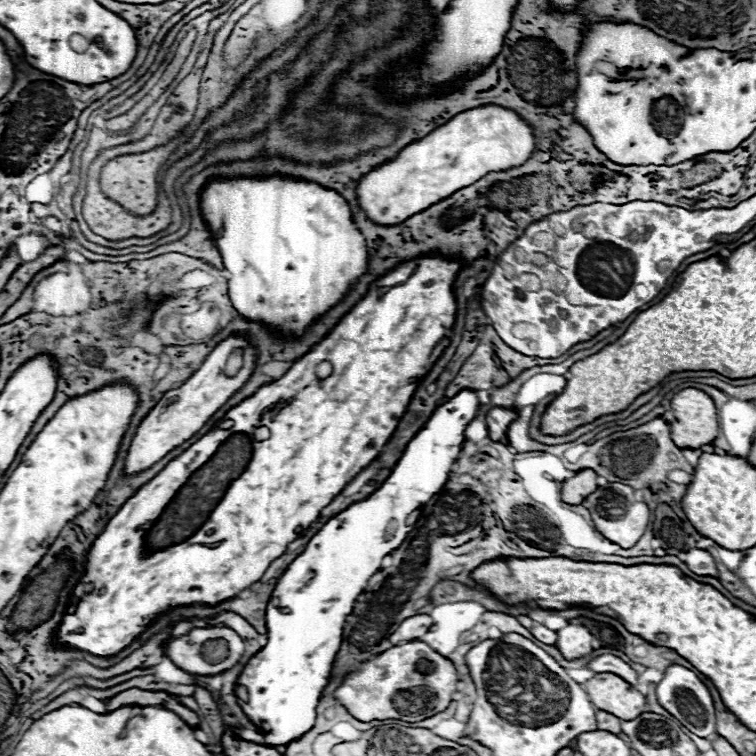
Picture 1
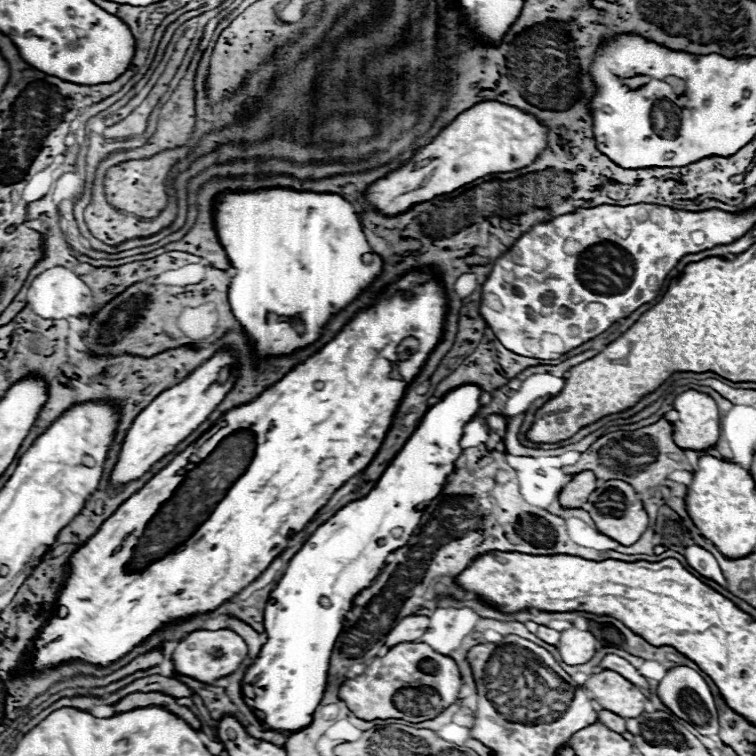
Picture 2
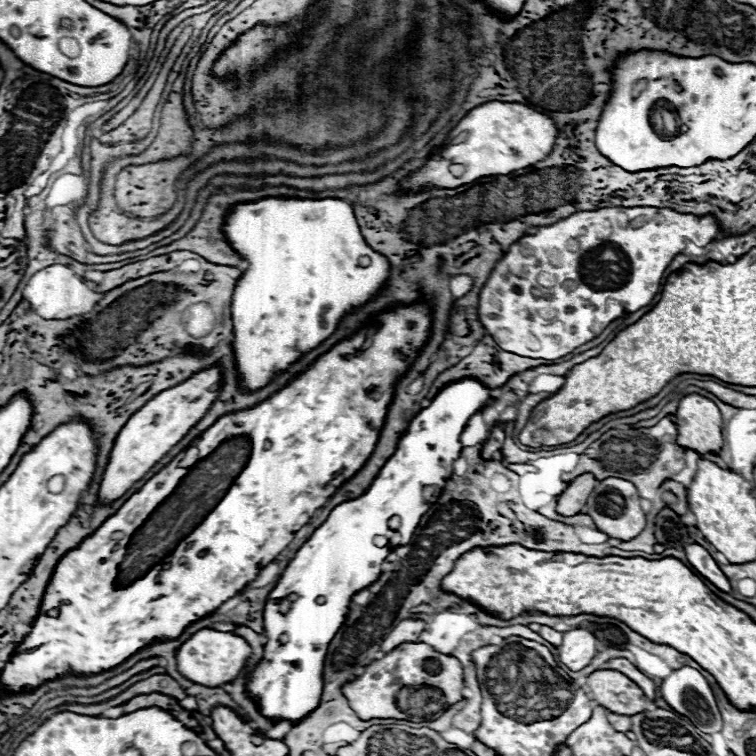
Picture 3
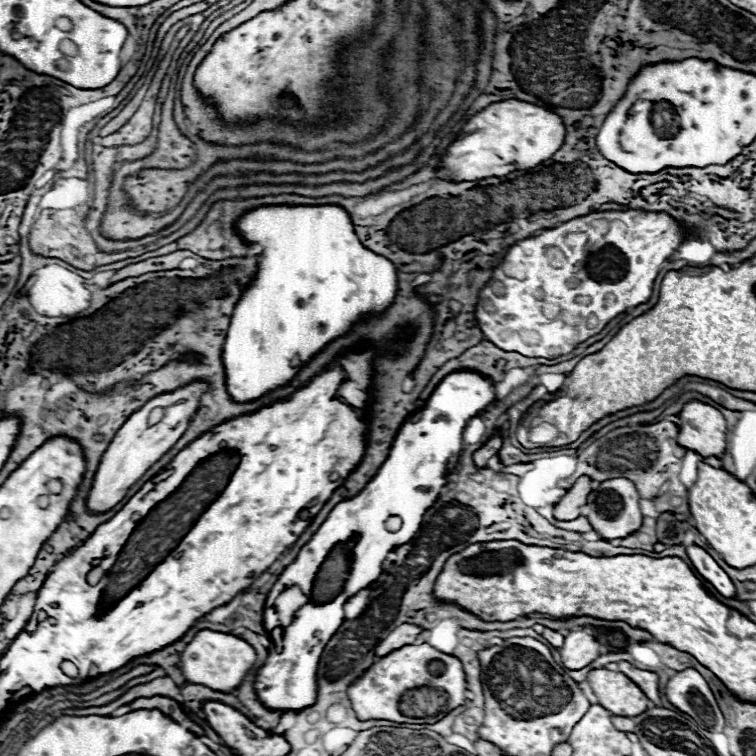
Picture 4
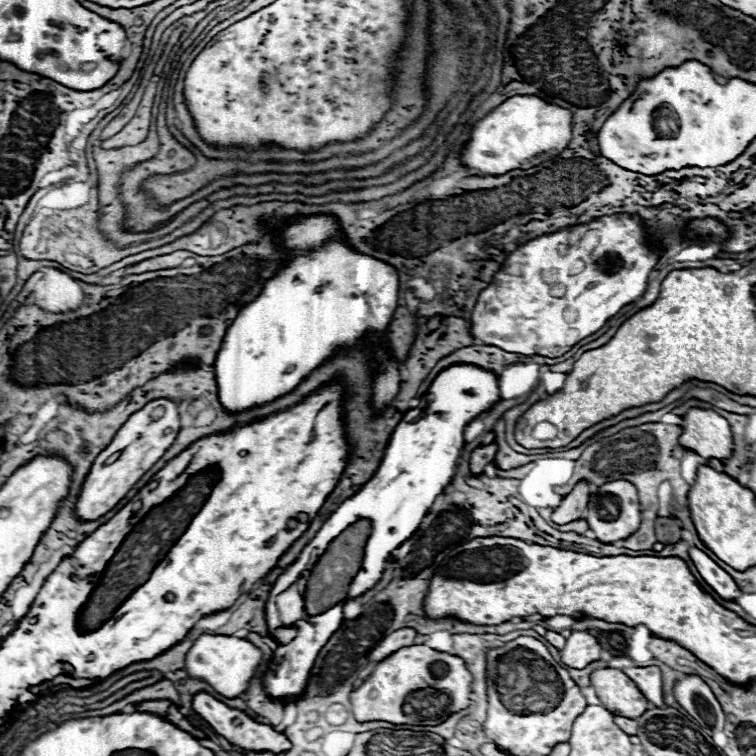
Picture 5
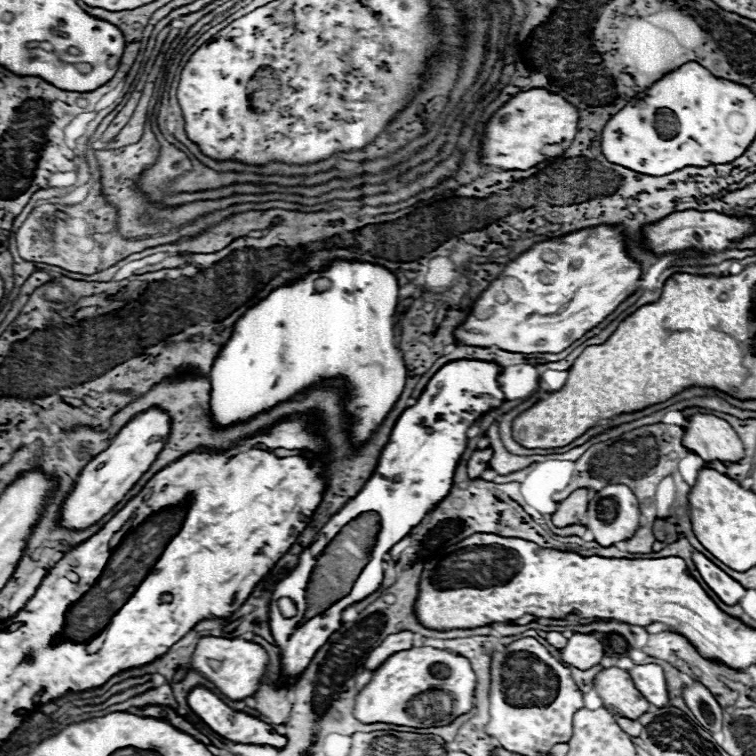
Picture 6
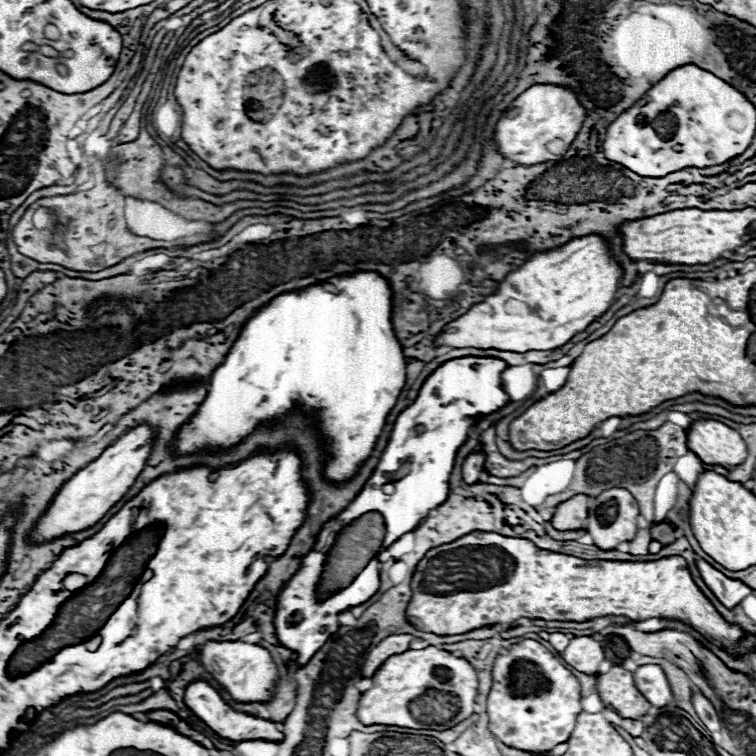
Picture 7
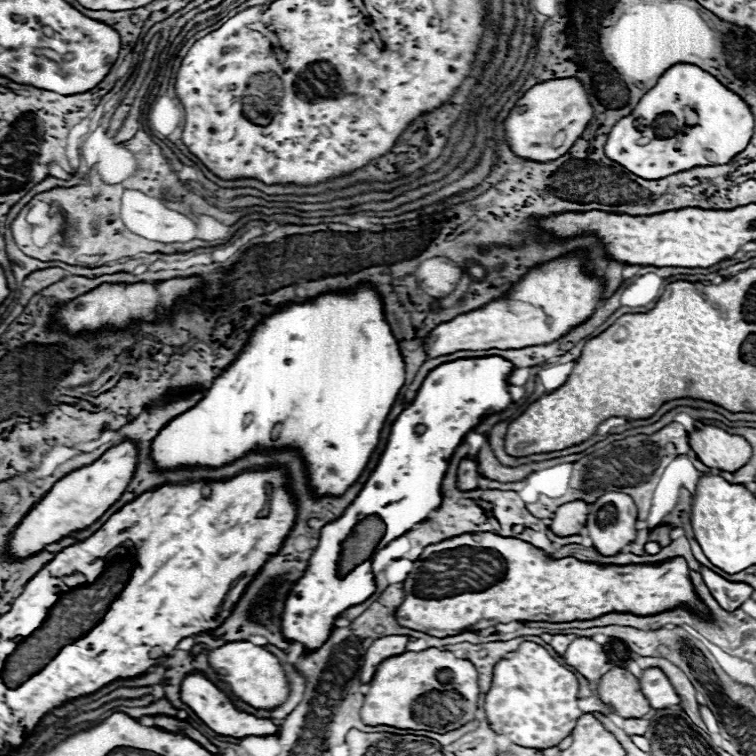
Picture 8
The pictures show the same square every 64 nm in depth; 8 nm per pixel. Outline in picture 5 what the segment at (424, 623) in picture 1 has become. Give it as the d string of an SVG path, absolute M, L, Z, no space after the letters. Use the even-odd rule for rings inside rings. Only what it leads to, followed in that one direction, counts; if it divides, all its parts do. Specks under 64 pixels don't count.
M400 628L392 634L388 634L372 652L370 652L370 662L380 662L386 656L390 656L392 652L404 648L404 646L412 646L414 638L416 638L416 630L414 628Z

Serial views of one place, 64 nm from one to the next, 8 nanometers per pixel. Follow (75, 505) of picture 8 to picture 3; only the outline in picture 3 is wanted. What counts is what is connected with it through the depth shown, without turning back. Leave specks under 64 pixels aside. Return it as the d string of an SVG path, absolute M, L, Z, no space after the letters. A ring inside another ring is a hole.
M214 364L202 372L196 372L178 386L172 386L156 394L146 406L142 406L120 430L116 444L110 454L108 468L100 482L100 502L108 504L120 498L136 480L140 480L172 446L176 446L190 428L194 428L204 414L210 410L212 402L218 398L220 390L212 390L216 378L220 376L220 366Z

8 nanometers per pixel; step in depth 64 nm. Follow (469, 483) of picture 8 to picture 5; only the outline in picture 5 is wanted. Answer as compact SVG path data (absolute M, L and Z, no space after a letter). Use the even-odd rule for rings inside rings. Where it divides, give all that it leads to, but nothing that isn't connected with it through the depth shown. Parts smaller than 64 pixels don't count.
M492 442L492 444L488 444L488 446L482 446L482 448L476 448L476 450L472 452L472 458L470 458L470 470L472 470L474 474L480 474L480 472L484 470L484 466L486 466L490 460L494 460L496 450L498 450L498 444L496 444L496 442Z

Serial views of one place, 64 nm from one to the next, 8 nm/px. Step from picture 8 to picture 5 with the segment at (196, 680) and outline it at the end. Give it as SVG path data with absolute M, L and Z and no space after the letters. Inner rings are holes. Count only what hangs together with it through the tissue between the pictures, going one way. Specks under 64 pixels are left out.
M200 692L200 694L196 694L194 696L194 700L192 700L192 708L220 734L220 736L224 736L230 744L234 744L234 746L240 746L242 750L250 750L250 752L272 752L272 754L282 754L282 752L286 752L288 748L290 748L290 742L288 742L288 738L284 736L284 734L280 734L280 732L274 732L270 726L266 726L266 724L258 724L258 722L254 722L250 716L246 716L244 712L238 712L238 710L234 710L234 708L230 708L230 706L226 706L224 702L220 702L220 700L216 700L216 698L212 698L210 694L204 694L204 692Z

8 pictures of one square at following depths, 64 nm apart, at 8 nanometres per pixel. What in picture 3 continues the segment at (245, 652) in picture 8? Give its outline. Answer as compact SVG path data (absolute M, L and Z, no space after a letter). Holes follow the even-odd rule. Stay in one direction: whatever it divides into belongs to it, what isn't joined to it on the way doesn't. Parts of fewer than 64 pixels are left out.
M202 628L202 630L194 632L190 636L190 640L186 640L178 648L176 664L178 664L178 672L184 678L188 678L196 684L202 684L202 686L216 688L226 682L232 682L238 676L238 672L244 668L244 664L250 656L252 656L252 648L244 638L240 638L232 632L218 632L212 628Z

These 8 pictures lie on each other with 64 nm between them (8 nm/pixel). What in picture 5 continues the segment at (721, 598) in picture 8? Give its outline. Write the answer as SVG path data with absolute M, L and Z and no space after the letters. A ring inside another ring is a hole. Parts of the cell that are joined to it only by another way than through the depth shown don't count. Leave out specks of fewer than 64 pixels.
M692 546L688 550L688 554L690 554L696 570L700 572L700 576L706 580L706 584L712 586L712 590L720 598L724 598L724 600L736 600L738 596L742 596L738 584L706 552L702 552L696 546Z

